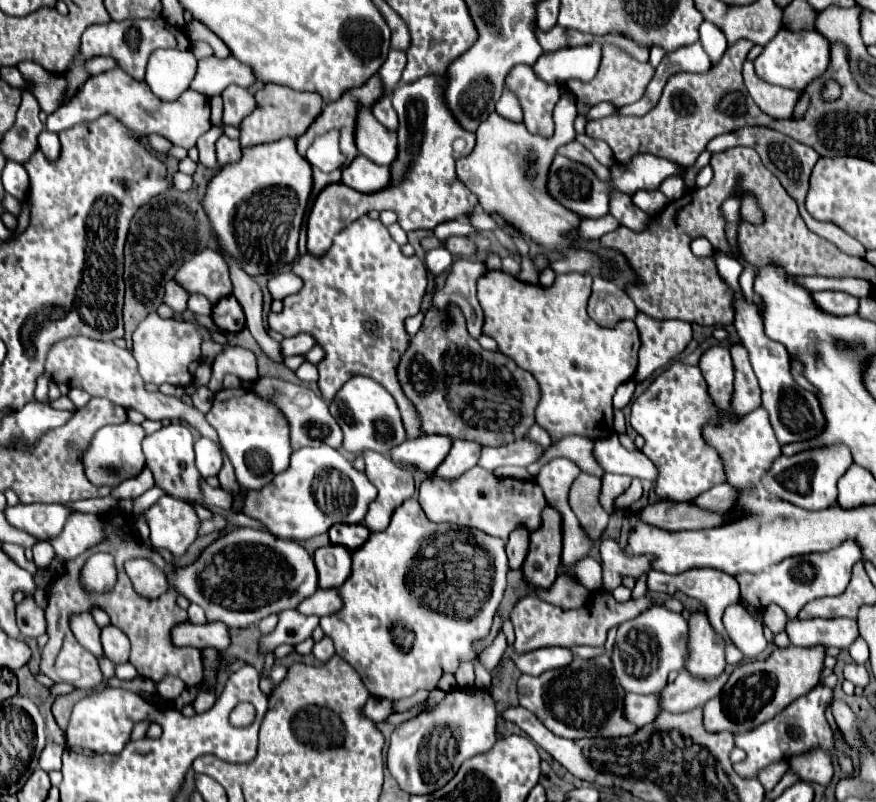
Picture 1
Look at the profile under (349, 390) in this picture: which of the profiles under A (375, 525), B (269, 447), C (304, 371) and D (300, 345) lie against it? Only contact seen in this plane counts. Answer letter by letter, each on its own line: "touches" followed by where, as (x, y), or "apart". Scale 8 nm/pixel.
A: touches (375, 452)
B: apart
C: apart
D: apart

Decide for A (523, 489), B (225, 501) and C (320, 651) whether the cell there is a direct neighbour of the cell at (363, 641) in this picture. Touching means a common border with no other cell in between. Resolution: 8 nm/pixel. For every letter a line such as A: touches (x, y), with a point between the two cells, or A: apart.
A: touches (455, 524)
B: apart
C: touches (333, 643)

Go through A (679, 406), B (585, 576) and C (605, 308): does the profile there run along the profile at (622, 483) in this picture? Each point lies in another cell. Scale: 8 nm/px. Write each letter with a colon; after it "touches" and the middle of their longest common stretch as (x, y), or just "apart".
A: apart
B: apart
C: apart

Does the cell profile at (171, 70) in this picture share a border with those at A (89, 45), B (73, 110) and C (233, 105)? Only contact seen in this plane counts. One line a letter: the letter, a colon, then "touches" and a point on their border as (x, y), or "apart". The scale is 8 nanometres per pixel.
A: touches (156, 50)
B: touches (162, 98)
C: apart

